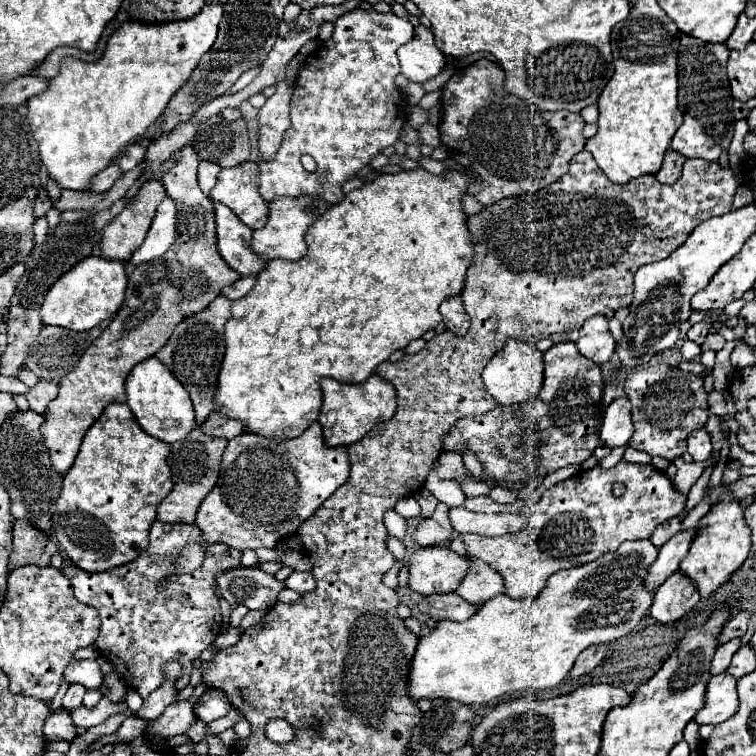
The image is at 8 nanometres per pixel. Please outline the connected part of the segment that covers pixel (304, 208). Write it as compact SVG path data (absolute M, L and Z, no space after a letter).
M298 196L298 198L278 198L270 202L270 220L264 228L254 230L252 234L252 248L266 260L286 258L298 260L306 254L308 246L304 242L306 230L330 208L332 204L326 202L322 196Z

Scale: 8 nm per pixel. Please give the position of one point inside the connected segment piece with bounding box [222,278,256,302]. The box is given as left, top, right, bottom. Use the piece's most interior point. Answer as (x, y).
(239, 289)

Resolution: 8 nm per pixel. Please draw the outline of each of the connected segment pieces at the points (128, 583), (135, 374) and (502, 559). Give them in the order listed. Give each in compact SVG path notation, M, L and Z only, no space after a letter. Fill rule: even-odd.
M154 522L150 528L150 544L126 566L102 574L86 572L76 566L64 568L64 576L72 582L74 596L82 604L94 606L100 614L98 650L114 666L122 682L134 688L142 698L162 686L166 680L162 664L168 660L182 662L184 674L174 686L176 690L184 690L190 684L192 660L196 660L222 630L216 578L240 566L240 552L224 544L214 544L208 548L206 560L198 570L184 576L170 576L170 568L180 550L190 542L198 542L198 538L200 530L196 524Z
M148 358L134 366L134 370L126 378L126 394L128 394L128 406L130 406L132 414L136 416L140 428L146 434L150 434L162 442L168 442L168 444L178 442L196 428L192 400L190 400L188 392L170 374L170 370L166 366L162 366L162 362L156 358Z
M626 460L608 470L600 468L600 464L590 470L580 470L546 492L550 492L548 510L546 506L542 506L542 510L538 506L528 506L524 500L502 506L490 496L466 498L464 502L468 510L498 510L498 514L512 512L522 514L528 520L524 530L510 536L460 536L466 544L468 556L480 558L494 568L504 580L506 594L514 600L538 596L546 580L558 570L588 564L608 552L618 550L618 546L626 540L650 538L656 526L676 518L686 506L686 496L674 490L672 480L664 472L656 470L652 464L630 464ZM614 484L624 484L626 492L622 496L612 496Z

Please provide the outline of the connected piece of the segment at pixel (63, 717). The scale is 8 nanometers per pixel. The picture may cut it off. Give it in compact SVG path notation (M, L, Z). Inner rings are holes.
M58 710L46 718L44 736L48 742L54 742L54 740L72 742L76 738L76 724L72 722L72 718L66 710Z

